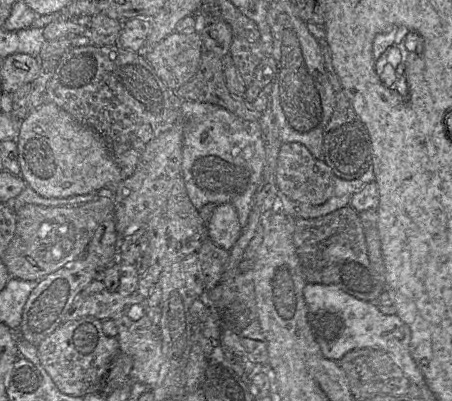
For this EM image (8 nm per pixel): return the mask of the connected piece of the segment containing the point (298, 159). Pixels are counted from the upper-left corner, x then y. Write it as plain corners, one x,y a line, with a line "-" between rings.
296,142
282,143
277,160
275,185
290,200
320,206
333,195
336,178
325,161
315,158
304,145

